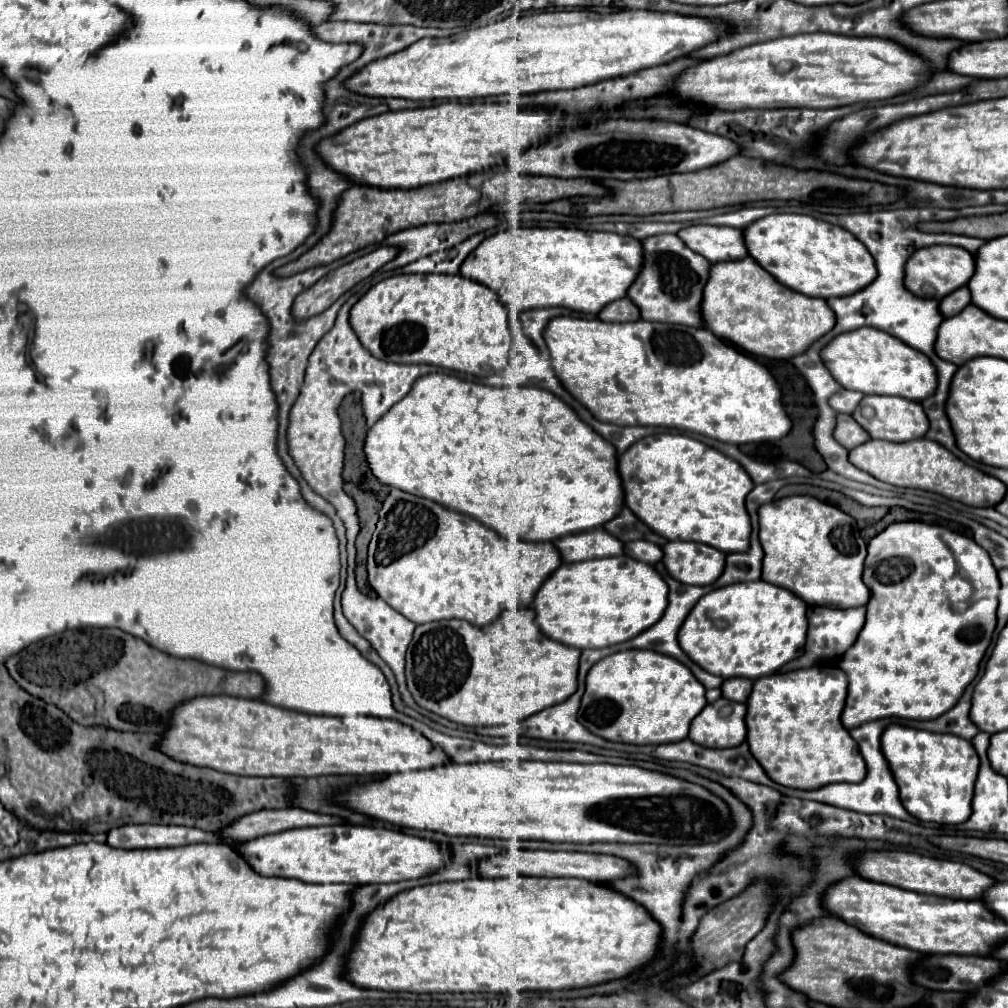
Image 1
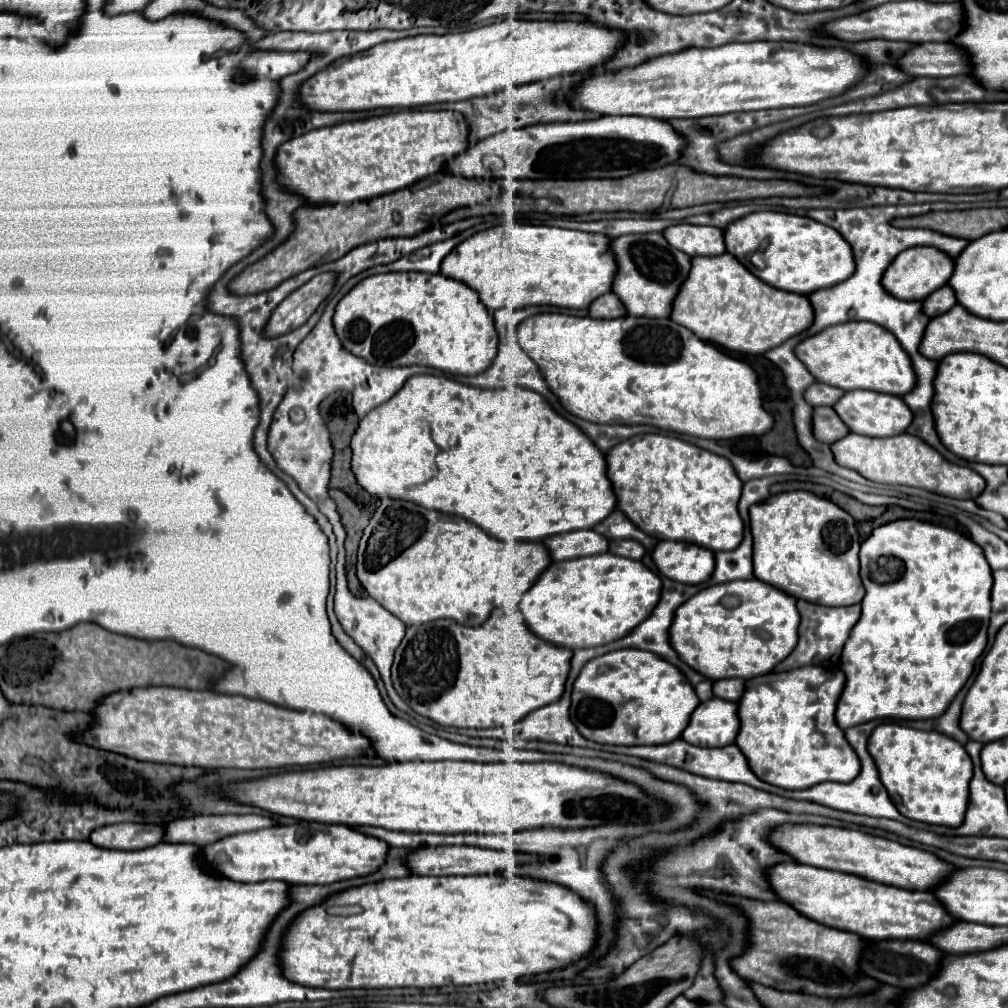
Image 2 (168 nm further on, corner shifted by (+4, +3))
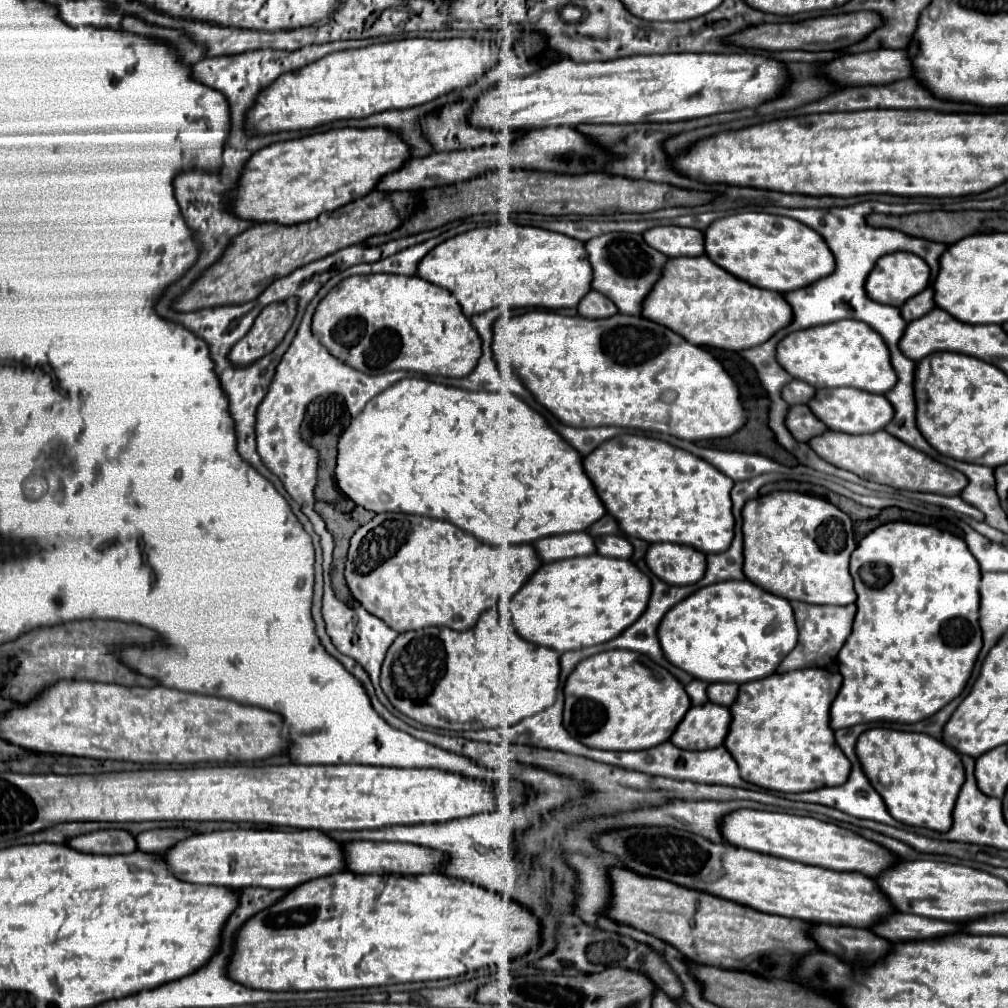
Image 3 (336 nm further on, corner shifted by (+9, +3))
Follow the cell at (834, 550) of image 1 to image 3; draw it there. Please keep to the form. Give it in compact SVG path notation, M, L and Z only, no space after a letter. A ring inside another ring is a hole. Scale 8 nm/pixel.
M773 491L769 495L751 499L743 507L743 539L745 539L745 565L747 579L769 593L789 601L805 601L815 605L849 605L857 595L849 573L849 557L855 549L851 519L835 509L827 499L797 491Z

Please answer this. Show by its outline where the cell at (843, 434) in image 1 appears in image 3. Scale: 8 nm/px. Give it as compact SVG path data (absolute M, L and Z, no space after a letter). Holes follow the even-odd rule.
M793 405L787 415L787 429L797 441L809 441L827 431L827 425L819 421L807 405Z

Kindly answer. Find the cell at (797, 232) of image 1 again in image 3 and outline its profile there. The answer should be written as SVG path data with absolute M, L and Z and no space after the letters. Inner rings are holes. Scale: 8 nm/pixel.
M737 213L713 221L705 229L705 253L749 285L779 293L807 287L835 271L835 257L815 229L769 213Z

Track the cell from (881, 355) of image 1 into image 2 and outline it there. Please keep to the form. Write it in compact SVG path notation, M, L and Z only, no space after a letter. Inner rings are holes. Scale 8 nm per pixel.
M848 321L836 327L828 327L800 341L794 353L816 381L844 391L870 389L902 397L916 385L910 357L900 347L896 337L870 321Z

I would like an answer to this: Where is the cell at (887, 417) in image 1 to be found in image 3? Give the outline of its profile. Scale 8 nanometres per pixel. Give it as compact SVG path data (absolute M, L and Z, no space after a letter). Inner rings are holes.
M839 387L839 389L819 389L817 395L809 401L811 411L821 419L831 431L843 431L851 435L863 435L863 433L875 433L885 429L893 415L895 409L887 401L885 395L875 395L869 391L853 389L853 387Z

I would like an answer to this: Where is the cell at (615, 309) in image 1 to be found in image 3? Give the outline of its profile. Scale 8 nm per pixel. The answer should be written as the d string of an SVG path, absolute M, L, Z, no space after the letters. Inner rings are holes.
M597 291L587 293L587 297L583 297L583 301L579 303L579 315L587 319L605 319L615 313L617 313L615 303Z

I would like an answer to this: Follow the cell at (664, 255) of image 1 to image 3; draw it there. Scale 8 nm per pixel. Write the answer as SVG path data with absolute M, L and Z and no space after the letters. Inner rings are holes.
M605 233L587 241L585 245L593 267L591 287L611 297L611 301L615 301L615 305L619 307L619 313L641 315L643 301L651 293L655 281L661 279L663 267L669 261L669 257L647 245L643 241L643 235L635 233Z

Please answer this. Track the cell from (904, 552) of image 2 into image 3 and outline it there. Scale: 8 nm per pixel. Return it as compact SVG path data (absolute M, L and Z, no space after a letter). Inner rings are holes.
M893 521L885 523L877 529L873 529L853 551L851 555L851 575L855 581L857 591L857 615L853 623L853 631L847 637L845 645L839 651L839 673L843 675L843 685L831 705L831 727L843 729L853 727L857 723L877 723L877 721L899 721L899 723L917 723L921 719L927 719L935 715L941 707L945 707L951 699L955 699L963 687L967 685L967 679L971 677L973 665L977 661L977 655L981 651L981 627L979 627L979 583L981 583L981 571L975 557L971 557L971 551L967 549L967 543L947 531L939 531L931 525L917 525L917 523L905 523L905 521Z

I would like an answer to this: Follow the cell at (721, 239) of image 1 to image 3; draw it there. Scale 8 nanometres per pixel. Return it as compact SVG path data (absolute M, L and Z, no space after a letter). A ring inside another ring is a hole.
M653 227L643 233L645 241L665 253L667 257L681 255L703 255L705 253L705 235L699 229L689 227Z

